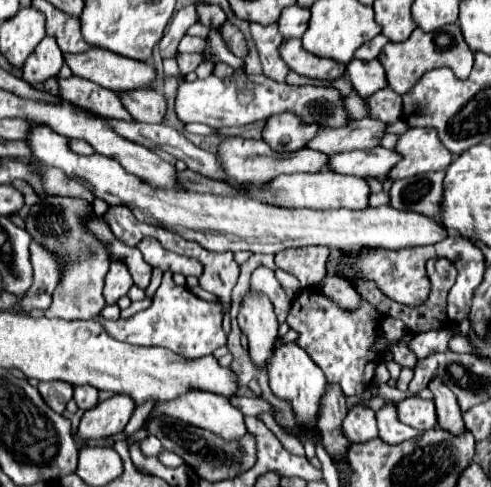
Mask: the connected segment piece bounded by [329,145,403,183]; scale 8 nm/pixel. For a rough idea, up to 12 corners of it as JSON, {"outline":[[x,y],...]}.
{"outline":[[395,149],[345,151],[329,167],[343,175],[387,181],[403,159]]}

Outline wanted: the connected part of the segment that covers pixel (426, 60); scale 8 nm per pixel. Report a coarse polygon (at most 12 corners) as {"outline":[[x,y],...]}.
{"outline":[[459,25],[417,27],[377,59],[389,87],[407,93],[429,69],[467,79],[473,51]]}

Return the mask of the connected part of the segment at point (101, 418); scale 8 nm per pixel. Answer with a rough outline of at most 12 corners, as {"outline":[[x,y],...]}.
{"outline":[[125,393],[81,417],[79,441],[121,433],[135,411]]}

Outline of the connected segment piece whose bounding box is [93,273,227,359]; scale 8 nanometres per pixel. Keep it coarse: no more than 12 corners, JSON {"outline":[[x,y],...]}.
{"outline":[[171,273],[149,309],[93,321],[117,341],[189,359],[227,343],[223,305]]}

